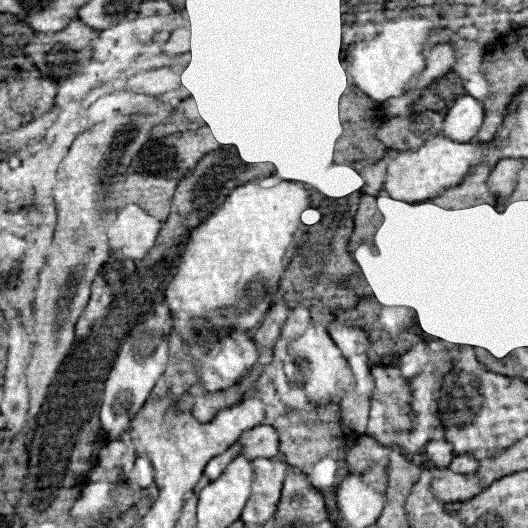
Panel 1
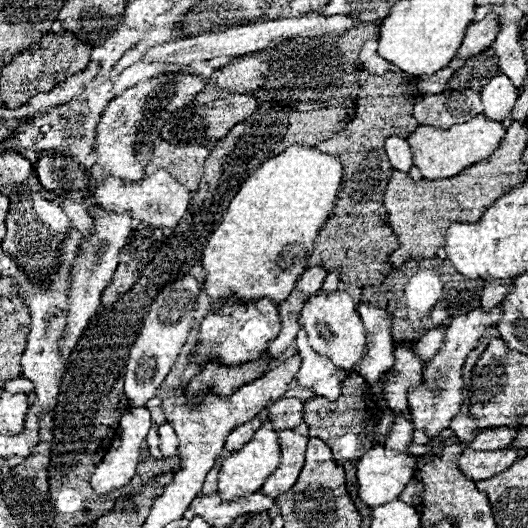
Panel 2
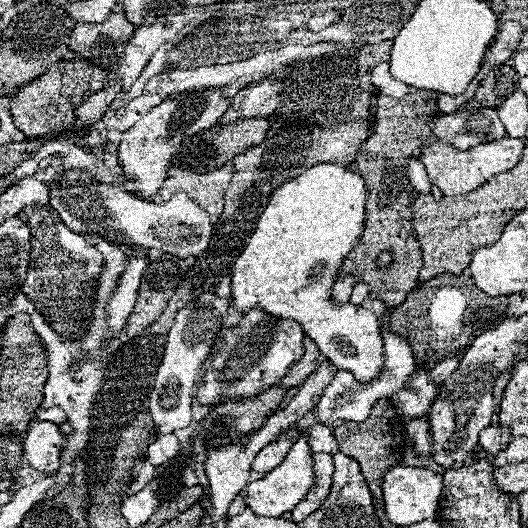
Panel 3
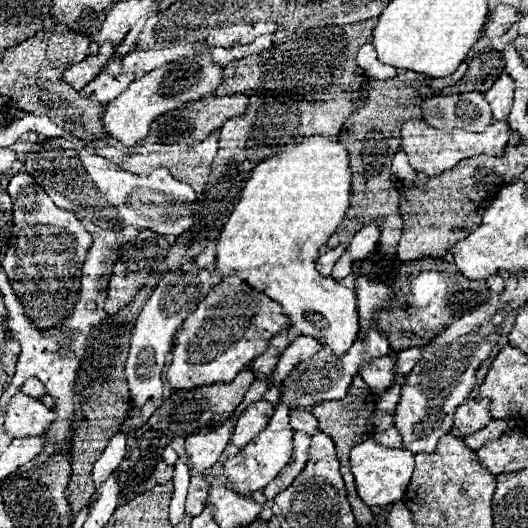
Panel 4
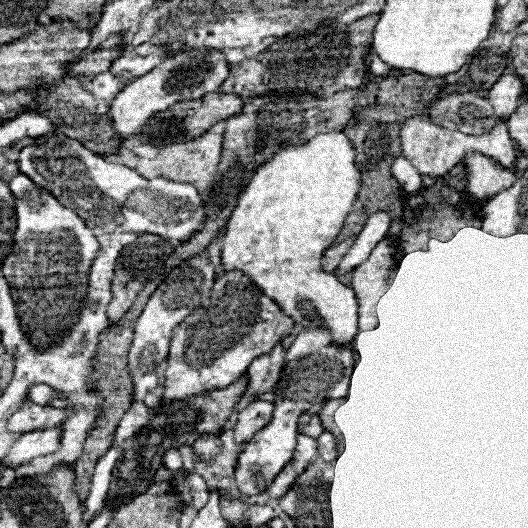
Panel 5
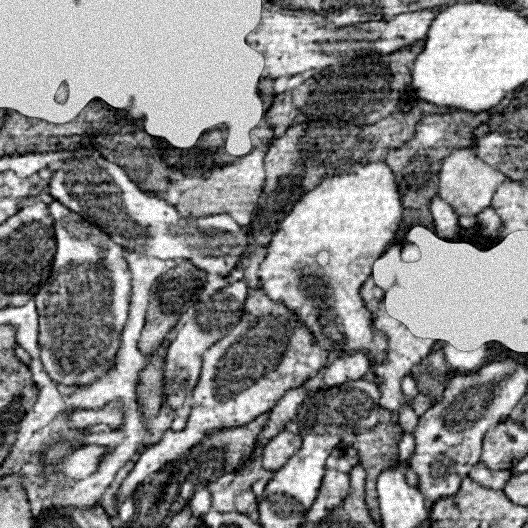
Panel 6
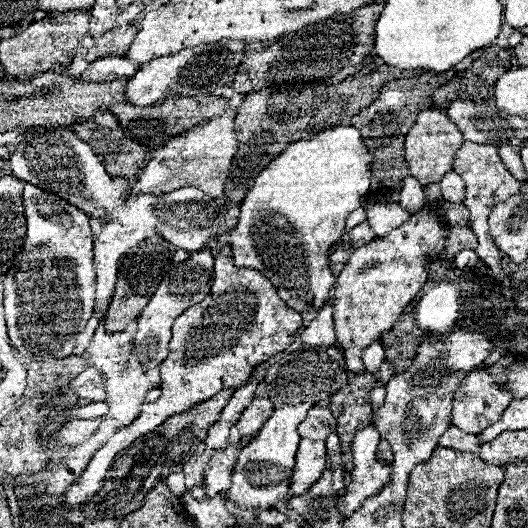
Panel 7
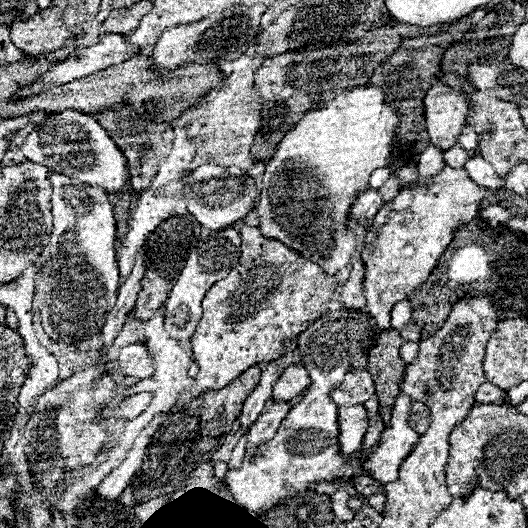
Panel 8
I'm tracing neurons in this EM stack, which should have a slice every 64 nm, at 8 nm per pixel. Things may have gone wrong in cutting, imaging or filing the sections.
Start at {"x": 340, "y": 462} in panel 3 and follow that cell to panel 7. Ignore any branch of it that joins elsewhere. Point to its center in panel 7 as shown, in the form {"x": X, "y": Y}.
{"x": 319, "y": 506}

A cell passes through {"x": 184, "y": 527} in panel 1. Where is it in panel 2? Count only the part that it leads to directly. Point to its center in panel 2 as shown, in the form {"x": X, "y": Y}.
{"x": 211, "y": 484}

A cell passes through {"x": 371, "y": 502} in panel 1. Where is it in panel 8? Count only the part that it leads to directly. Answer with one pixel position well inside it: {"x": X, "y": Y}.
{"x": 383, "y": 462}

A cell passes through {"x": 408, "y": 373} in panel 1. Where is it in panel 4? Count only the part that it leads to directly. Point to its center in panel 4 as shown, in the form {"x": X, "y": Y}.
{"x": 404, "y": 363}

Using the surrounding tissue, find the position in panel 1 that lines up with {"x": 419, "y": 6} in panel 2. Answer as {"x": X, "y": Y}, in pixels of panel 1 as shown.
{"x": 384, "y": 30}

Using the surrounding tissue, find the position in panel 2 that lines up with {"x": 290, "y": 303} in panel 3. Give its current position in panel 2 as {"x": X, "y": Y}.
{"x": 268, "y": 280}

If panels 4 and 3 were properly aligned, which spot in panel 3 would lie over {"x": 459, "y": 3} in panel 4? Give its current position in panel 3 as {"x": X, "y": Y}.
{"x": 473, "y": 20}

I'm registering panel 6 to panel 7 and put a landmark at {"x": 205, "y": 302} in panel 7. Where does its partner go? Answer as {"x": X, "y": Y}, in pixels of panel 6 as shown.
{"x": 236, "y": 332}

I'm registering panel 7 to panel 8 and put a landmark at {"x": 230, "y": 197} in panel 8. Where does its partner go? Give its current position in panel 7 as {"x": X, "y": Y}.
{"x": 208, "y": 224}

